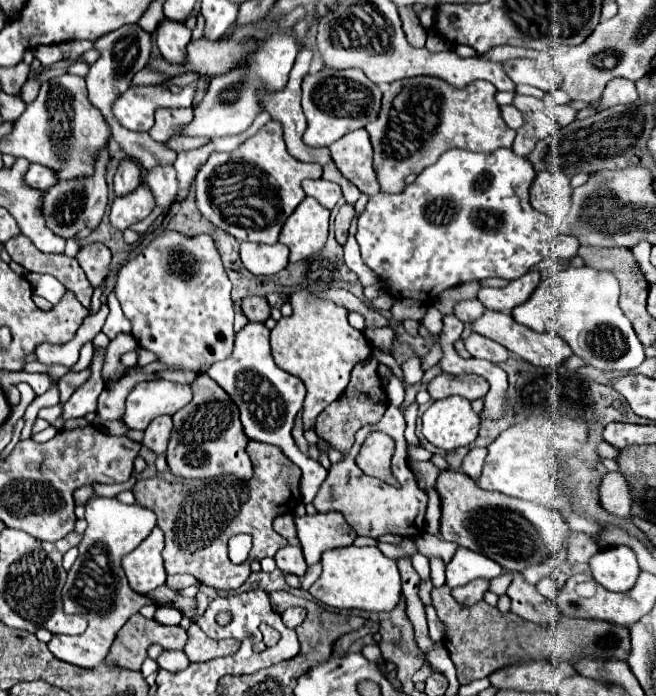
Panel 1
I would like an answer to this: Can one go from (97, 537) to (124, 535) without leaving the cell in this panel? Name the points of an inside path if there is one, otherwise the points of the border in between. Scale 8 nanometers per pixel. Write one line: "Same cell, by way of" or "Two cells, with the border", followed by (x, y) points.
Same cell, by way of (110, 530)

